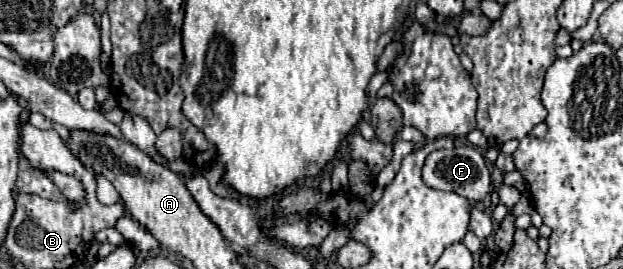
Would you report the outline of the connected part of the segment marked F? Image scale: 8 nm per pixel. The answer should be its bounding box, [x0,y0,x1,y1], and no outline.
[423,146,491,202]

